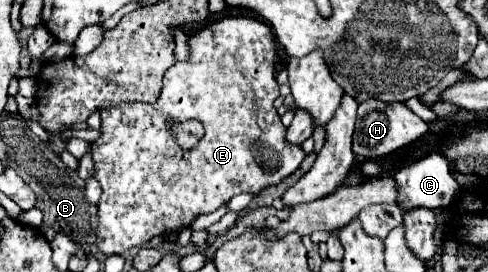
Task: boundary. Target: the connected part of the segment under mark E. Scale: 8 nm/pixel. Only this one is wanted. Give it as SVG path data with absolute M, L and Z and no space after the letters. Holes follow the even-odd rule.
M222 16L190 34L188 50L186 62L174 62L172 68L166 70L164 88L154 106L126 102L100 110L102 134L92 142L92 158L94 178L102 186L96 246L106 256L146 246L152 236L158 234L182 232L194 218L214 212L232 196L240 192L258 194L262 188L278 184L290 176L306 156L302 146L286 144L286 128L274 108L274 100L278 98L278 82L274 78L276 40L268 24L248 16ZM190 118L200 120L206 134L196 148L180 150L168 132L168 122Z

